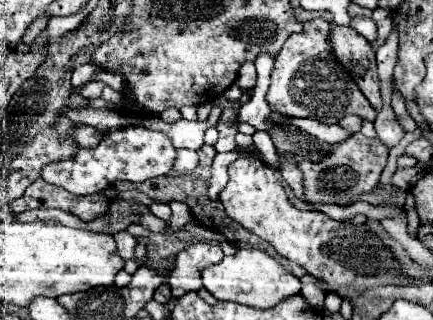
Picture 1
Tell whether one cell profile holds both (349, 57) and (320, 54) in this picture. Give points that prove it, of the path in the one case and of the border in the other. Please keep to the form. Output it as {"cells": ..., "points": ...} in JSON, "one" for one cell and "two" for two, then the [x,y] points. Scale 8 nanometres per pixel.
{"cells":"two","points":[[332,23],[328,41],[336,61],[342,64],[342,67],[350,74],[350,77],[360,88],[360,91],[366,96],[370,105],[377,110]]}

